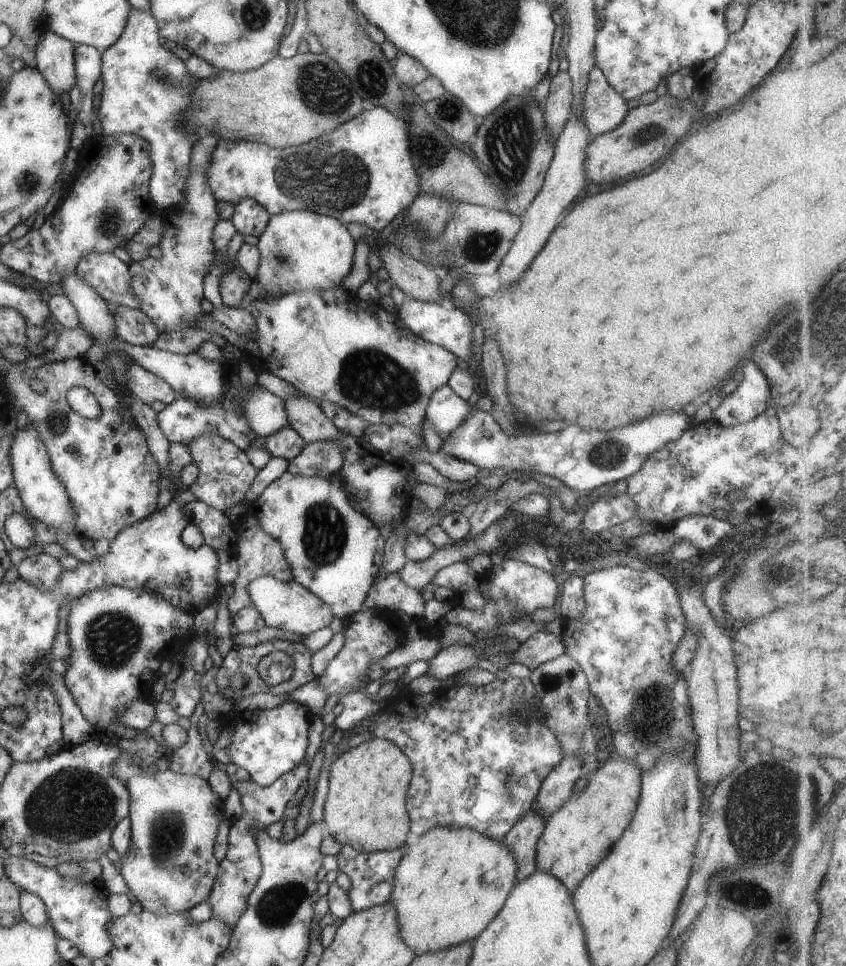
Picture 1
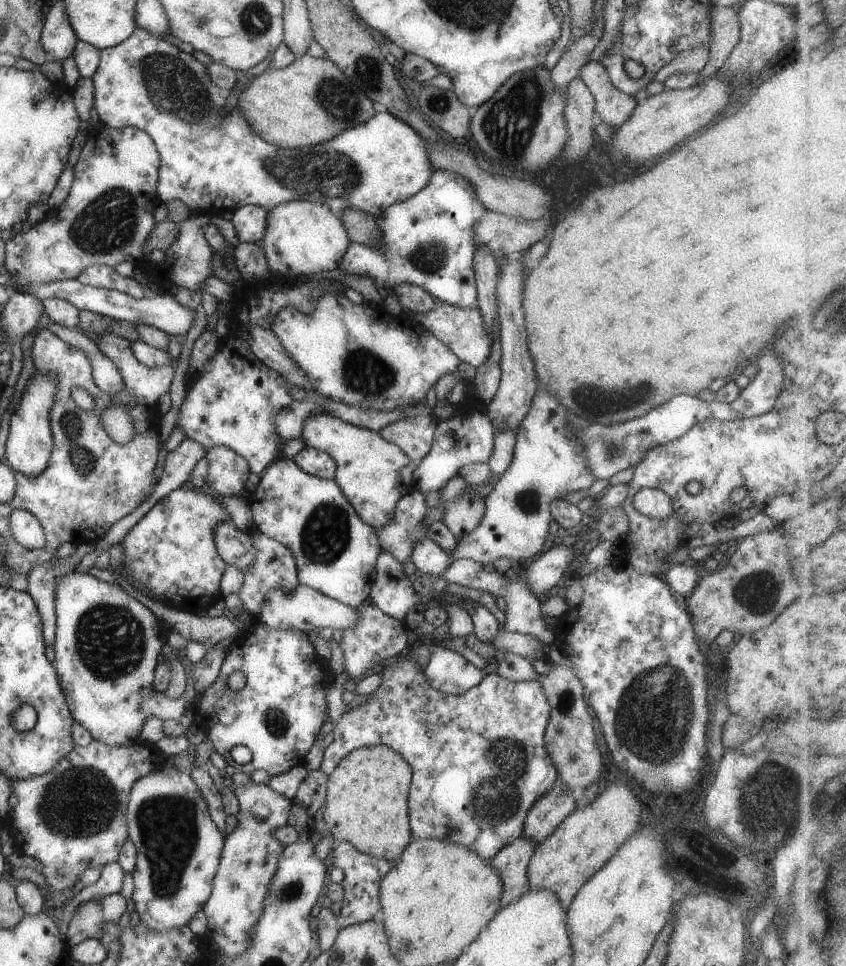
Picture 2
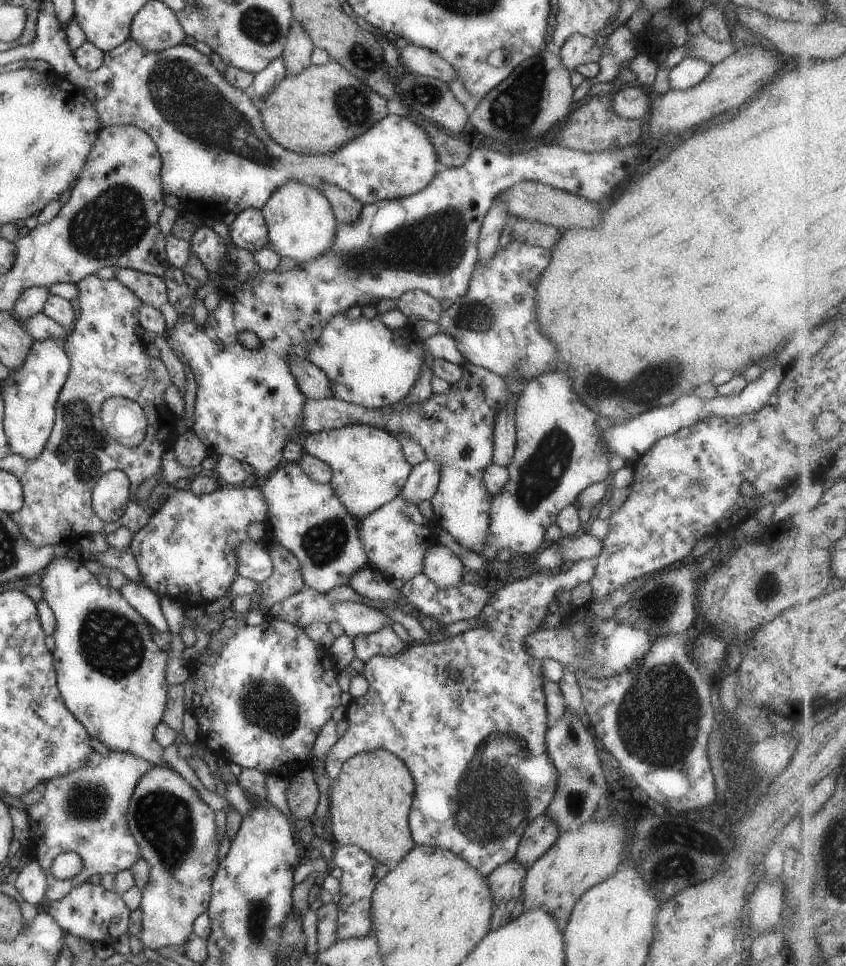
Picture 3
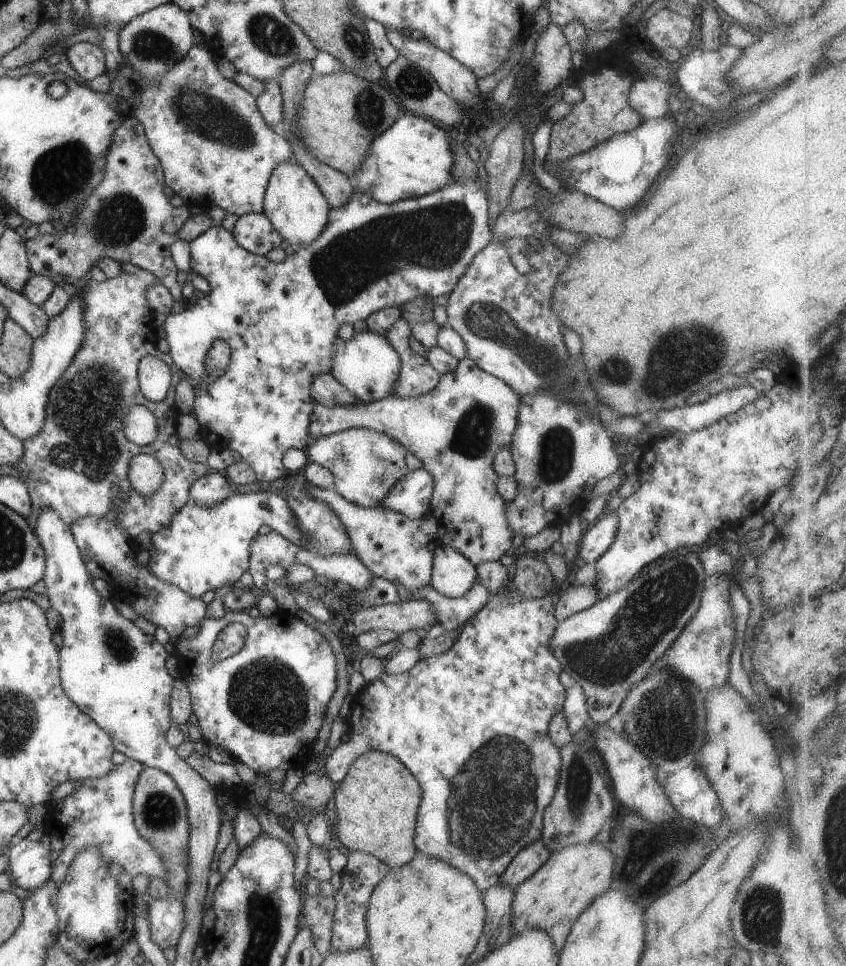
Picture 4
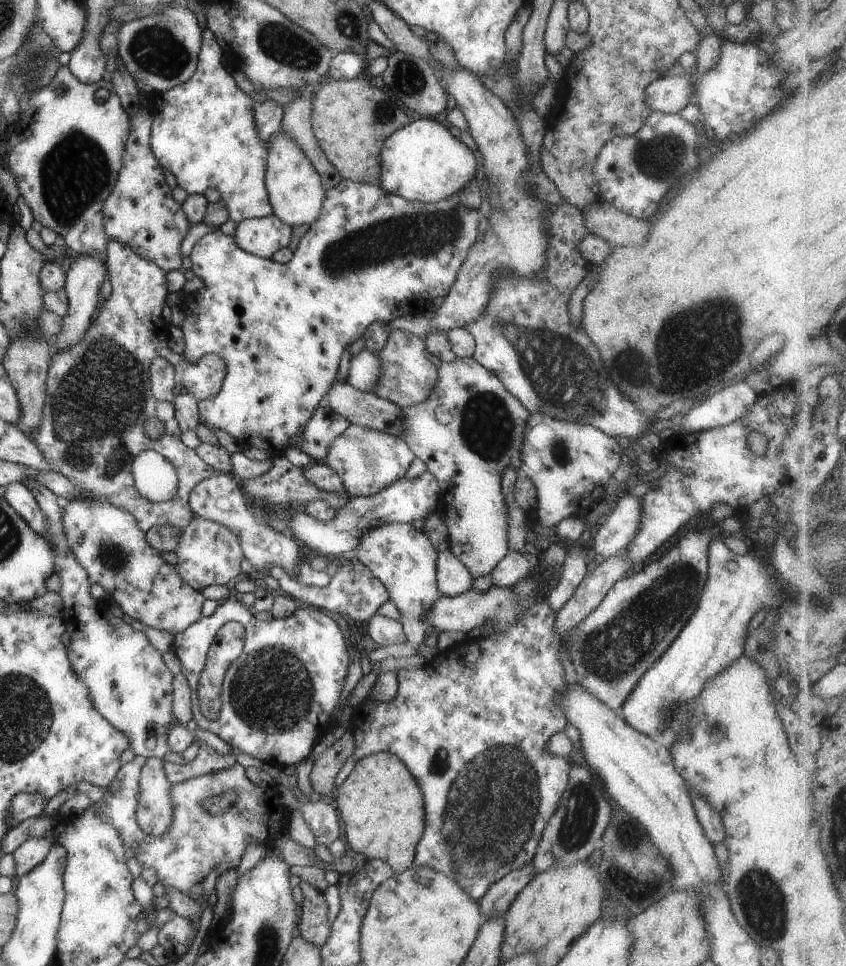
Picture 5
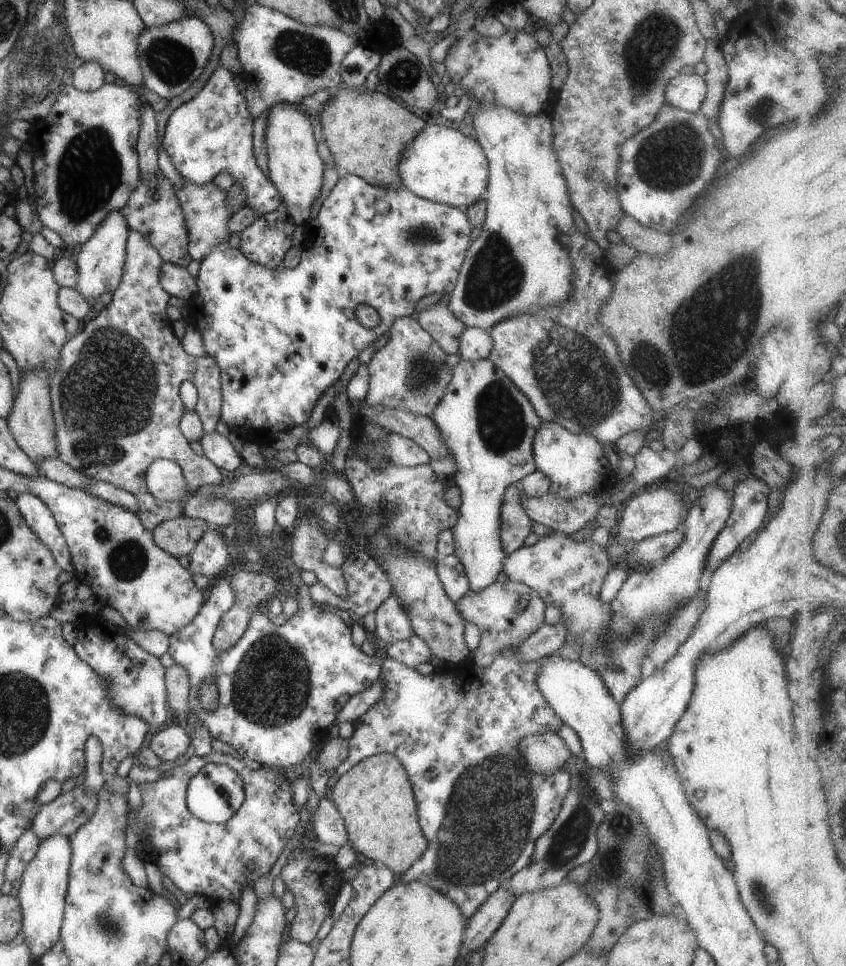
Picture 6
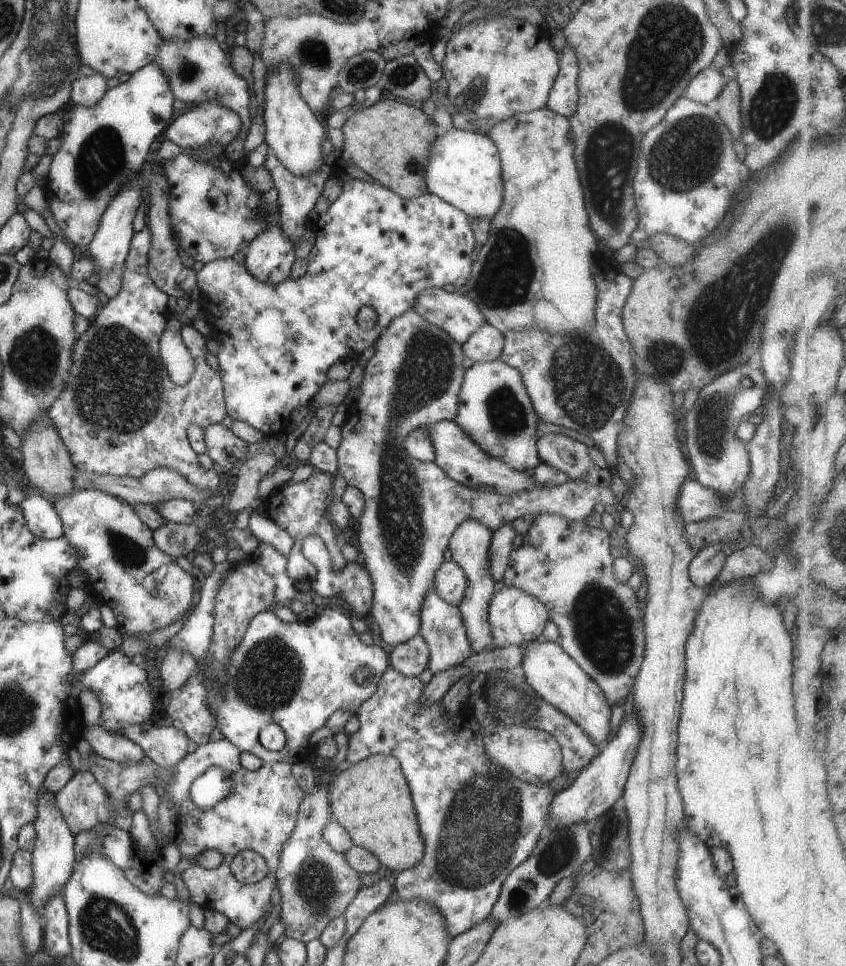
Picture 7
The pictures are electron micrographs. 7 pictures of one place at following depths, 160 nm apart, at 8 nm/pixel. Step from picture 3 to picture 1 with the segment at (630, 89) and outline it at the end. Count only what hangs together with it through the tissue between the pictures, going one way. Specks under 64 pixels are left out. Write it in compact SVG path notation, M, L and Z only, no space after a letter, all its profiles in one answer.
M591 67L591 70L588 72L587 84L579 110L585 128L593 137L603 134L619 126L627 111L625 99L619 96L619 93L615 92L614 88L611 88L611 85L606 81L605 76L603 76L603 73L597 67Z

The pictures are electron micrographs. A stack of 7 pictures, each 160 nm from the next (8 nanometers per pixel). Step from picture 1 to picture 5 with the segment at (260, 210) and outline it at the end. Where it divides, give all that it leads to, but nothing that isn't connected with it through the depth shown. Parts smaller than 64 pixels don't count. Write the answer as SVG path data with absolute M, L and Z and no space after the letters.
M271 214L241 220L236 224L233 238L240 250L260 258L271 259L271 254L279 248L287 247L292 236L291 229Z

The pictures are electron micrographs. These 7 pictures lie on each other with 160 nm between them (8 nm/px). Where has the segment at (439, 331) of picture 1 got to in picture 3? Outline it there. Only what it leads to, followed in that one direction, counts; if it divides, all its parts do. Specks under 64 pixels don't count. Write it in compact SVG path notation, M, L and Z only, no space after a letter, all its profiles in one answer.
M511 239L505 247L497 246L492 257L484 263L475 263L471 271L471 284L467 290L446 310L442 310L437 320L439 331L447 333L456 344L464 360L480 366L500 377L517 377L527 382L533 374L551 372L558 358L557 345L545 336L538 327L536 319L536 286L542 270L549 264L551 253L543 247L520 243Z

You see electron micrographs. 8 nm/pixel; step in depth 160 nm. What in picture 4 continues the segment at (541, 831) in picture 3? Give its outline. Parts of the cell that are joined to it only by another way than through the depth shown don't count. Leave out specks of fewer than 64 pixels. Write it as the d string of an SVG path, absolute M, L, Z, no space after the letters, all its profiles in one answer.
M537 839L532 845L523 847L517 852L499 876L498 883L515 890L516 886L531 876L531 873L534 873L549 855L550 852L542 845L542 841Z

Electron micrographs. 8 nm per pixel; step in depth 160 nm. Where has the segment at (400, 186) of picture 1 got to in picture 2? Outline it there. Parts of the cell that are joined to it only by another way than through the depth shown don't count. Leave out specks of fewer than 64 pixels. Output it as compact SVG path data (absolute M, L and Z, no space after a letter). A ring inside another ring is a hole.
M135 27L133 32L131 32L125 40L122 40L114 47L107 47L100 50L99 64L96 66L95 72L90 79L94 86L93 107L95 107L98 114L99 125L106 126L107 128L132 126L143 132L147 132L156 146L159 157L158 181L156 186L158 197L163 203L166 203L168 200L181 200L190 210L191 214L205 213L211 215L220 214L224 211L232 212L240 206L247 204L260 206L269 212L276 204L297 199L310 200L314 203L327 205L336 214L341 214L344 208L359 209L377 218L385 212L385 209L390 204L398 203L407 197L413 196L416 192L419 192L424 185L428 183L433 172L428 157L427 144L425 144L424 140L417 135L407 123L404 123L401 119L395 118L385 110L377 110L369 120L349 130L342 130L337 136L330 138L328 141L317 143L310 147L283 149L273 146L253 132L253 129L244 119L244 116L240 115L237 108L233 108L230 111L223 111L225 93L222 93L220 88L217 88L217 86L211 82L206 68L191 54L183 53L181 50L177 49L177 47L163 39L156 40L150 32L144 31L139 27ZM203 116L222 116L223 118L217 122L215 128L203 130Z

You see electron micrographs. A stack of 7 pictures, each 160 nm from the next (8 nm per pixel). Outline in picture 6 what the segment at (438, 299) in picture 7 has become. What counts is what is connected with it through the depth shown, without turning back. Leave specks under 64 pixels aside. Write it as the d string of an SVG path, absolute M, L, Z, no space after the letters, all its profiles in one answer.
M436 303L416 314L416 322L429 338L447 355L458 355L458 341L461 330L466 328L447 310L445 305Z

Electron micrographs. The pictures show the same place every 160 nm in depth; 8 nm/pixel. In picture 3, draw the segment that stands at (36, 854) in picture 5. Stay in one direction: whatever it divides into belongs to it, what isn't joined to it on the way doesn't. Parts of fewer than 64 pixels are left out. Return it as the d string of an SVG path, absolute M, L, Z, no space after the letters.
M28 859L15 876L14 887L25 902L37 906L46 889L46 876L37 859Z

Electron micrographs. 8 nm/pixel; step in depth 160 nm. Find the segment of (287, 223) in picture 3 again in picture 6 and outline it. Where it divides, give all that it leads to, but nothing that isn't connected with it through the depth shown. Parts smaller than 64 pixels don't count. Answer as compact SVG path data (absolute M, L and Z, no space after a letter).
M288 103L273 104L267 114L265 128L267 178L280 196L281 207L294 224L304 225L309 220L314 198L322 186L323 162L317 154L317 142L313 138L311 120L304 112Z

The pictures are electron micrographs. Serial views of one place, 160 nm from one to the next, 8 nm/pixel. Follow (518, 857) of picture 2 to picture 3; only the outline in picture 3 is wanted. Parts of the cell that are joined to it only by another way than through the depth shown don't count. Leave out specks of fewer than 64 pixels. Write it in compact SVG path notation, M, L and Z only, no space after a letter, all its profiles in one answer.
M513 858L485 877L492 898L489 931L515 920L524 912L521 889L526 870Z

